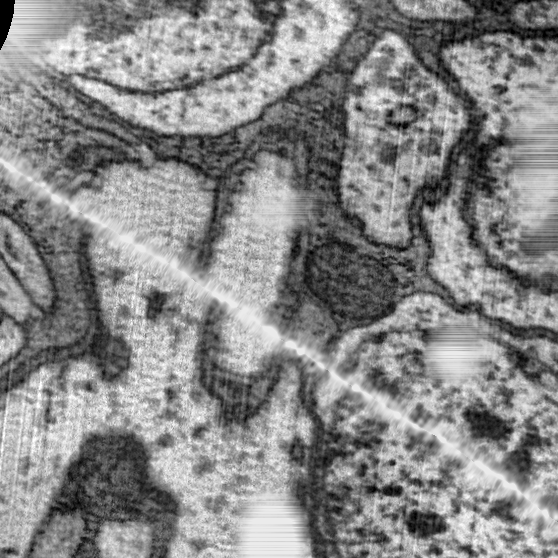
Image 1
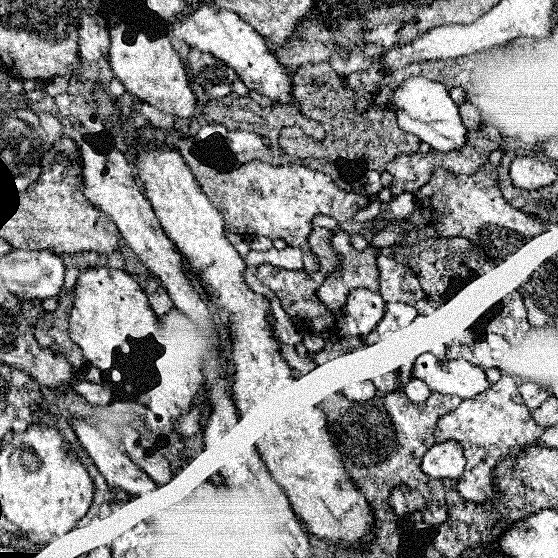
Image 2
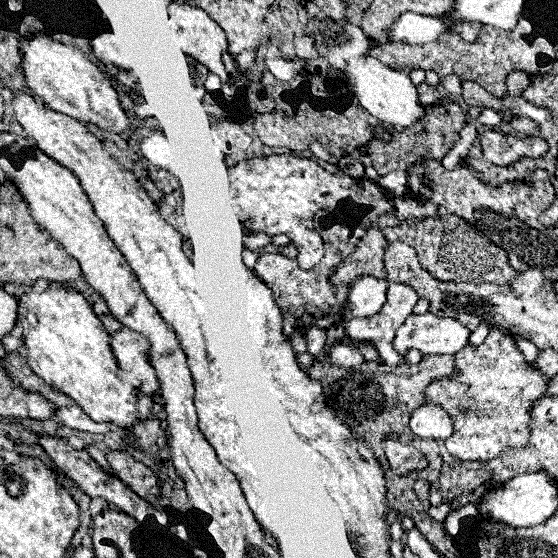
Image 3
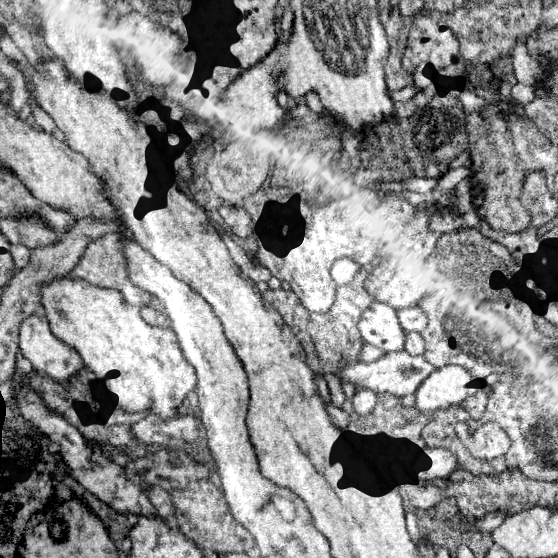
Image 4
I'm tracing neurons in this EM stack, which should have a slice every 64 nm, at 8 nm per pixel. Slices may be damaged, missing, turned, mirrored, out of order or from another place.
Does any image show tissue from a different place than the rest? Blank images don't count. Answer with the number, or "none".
1

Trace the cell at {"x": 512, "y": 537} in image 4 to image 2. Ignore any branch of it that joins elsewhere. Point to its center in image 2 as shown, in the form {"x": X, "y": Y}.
{"x": 545, "y": 541}

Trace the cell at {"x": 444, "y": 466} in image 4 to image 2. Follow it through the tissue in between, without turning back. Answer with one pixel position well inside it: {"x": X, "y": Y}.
{"x": 445, "y": 462}

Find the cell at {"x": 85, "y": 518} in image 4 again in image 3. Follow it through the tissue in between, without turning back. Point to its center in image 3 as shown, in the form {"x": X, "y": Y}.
{"x": 33, "y": 529}

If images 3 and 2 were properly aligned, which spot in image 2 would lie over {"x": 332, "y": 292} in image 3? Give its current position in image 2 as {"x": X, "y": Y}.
{"x": 333, "y": 305}

